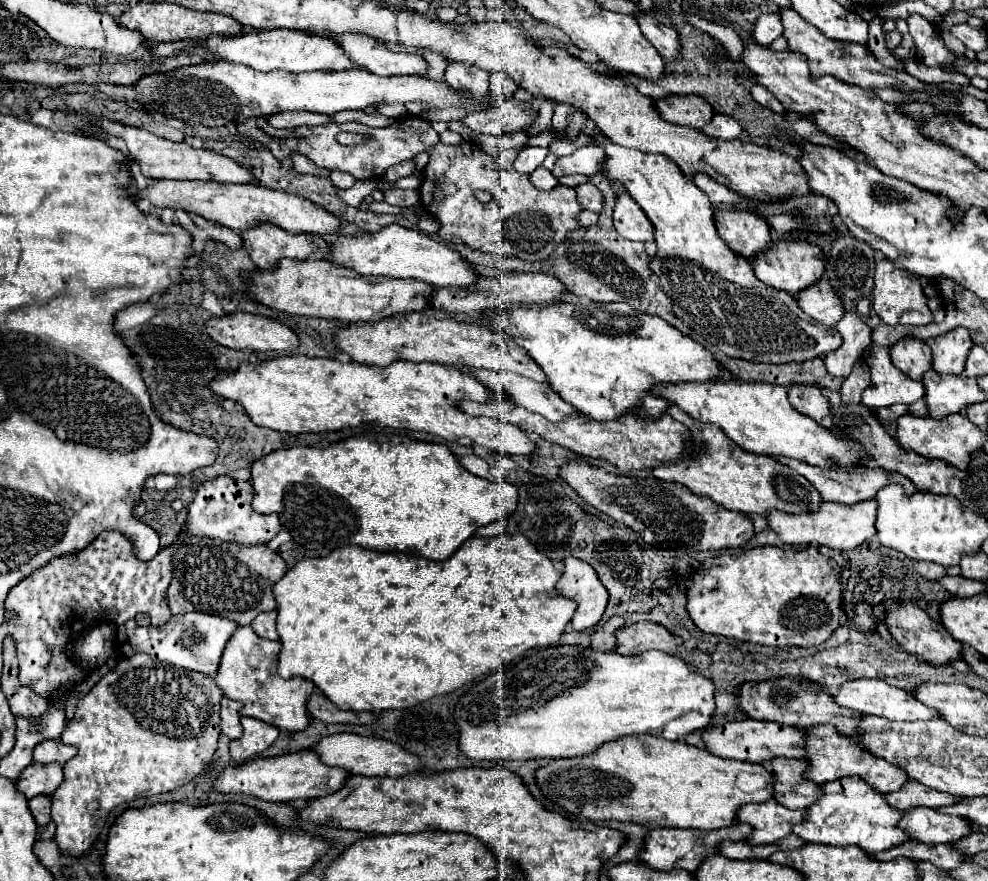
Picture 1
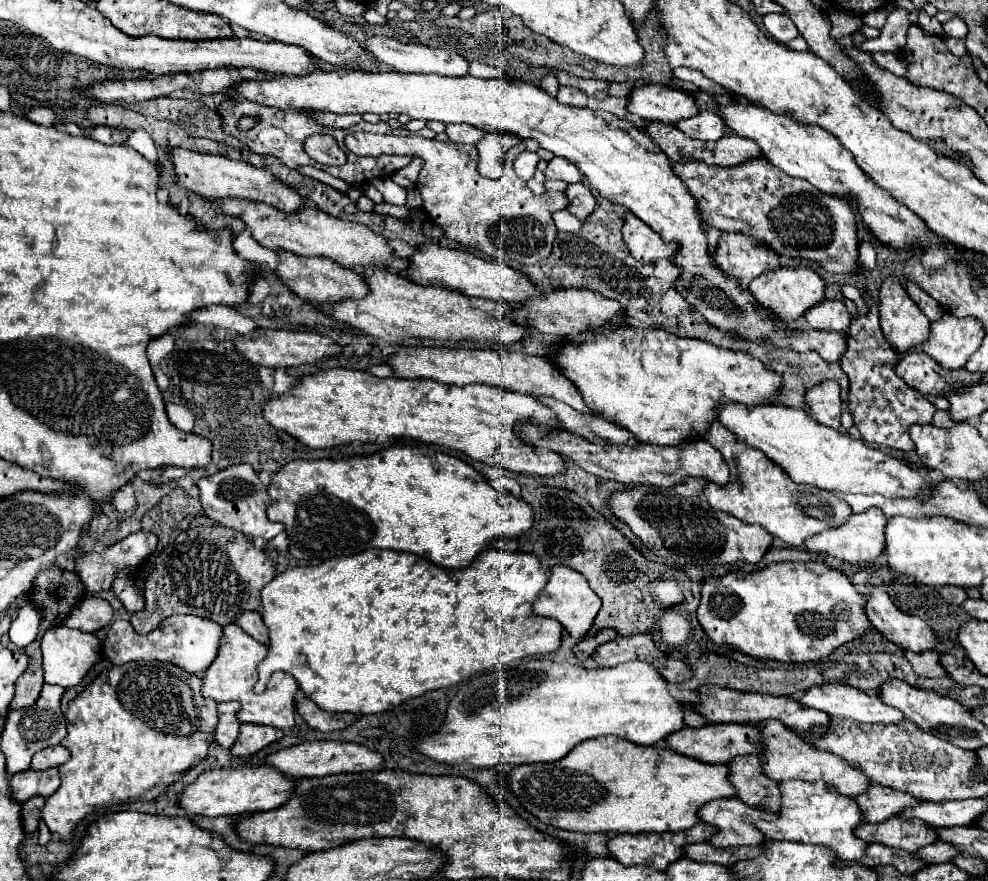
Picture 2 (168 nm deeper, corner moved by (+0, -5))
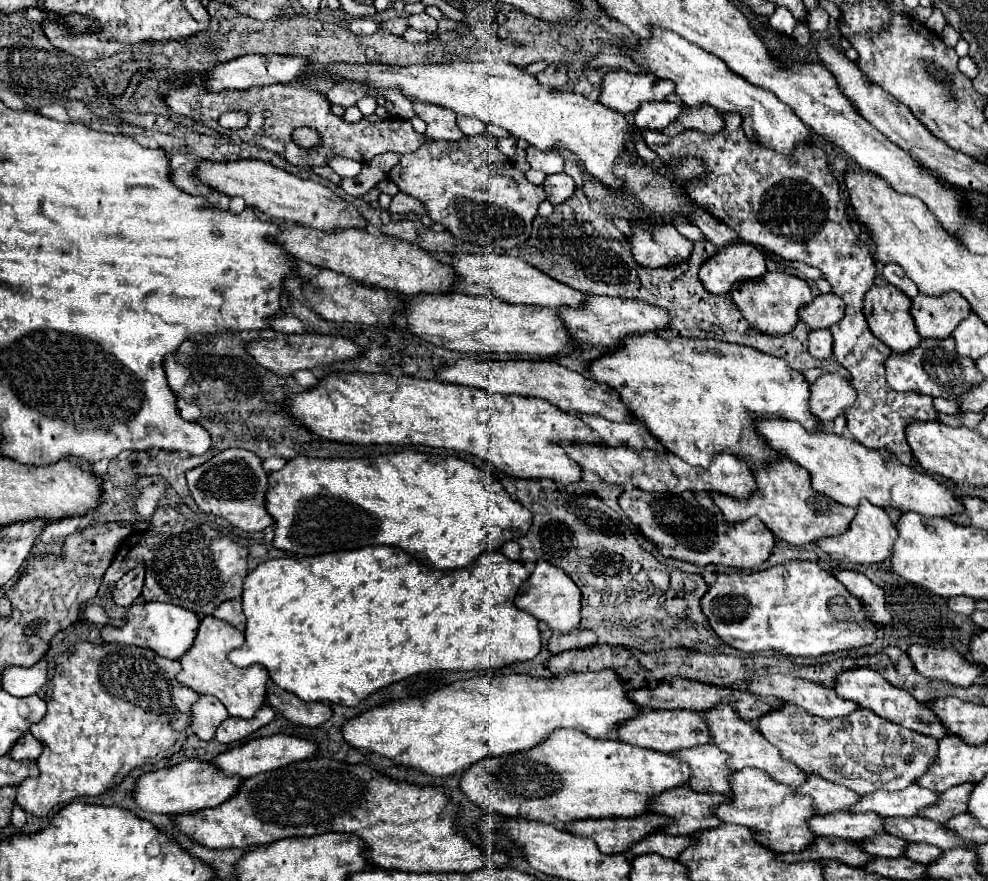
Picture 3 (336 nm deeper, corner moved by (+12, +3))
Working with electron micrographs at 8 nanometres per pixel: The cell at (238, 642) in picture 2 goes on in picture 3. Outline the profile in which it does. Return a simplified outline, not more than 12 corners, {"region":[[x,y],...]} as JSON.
{"region":[[214,616],[200,622],[180,658],[180,684],[216,696],[230,716],[266,706],[268,670],[238,668],[228,652],[240,632]]}

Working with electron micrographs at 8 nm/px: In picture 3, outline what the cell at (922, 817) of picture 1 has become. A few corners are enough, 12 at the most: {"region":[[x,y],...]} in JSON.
{"region":[[816,814],[816,836],[864,840],[886,834],[882,816]]}

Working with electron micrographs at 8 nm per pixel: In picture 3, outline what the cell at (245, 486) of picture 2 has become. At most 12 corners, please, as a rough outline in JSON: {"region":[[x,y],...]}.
{"region":[[224,450],[186,472],[200,510],[244,532],[274,522],[262,460]]}

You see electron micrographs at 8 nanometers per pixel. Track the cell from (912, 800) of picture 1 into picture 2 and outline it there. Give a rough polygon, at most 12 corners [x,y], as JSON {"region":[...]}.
{"region":[[868,786],[856,804],[872,824],[918,802],[906,792]]}

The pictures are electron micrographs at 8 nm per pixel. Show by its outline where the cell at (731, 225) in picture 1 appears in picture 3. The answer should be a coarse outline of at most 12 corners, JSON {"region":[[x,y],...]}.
{"region":[[744,242],[716,248],[700,280],[714,294],[766,272],[764,252]]}

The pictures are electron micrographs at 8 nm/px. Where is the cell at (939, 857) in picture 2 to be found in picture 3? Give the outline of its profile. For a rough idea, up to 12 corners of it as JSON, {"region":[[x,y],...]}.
{"region":[[876,836],[858,842],[874,856],[904,856],[904,840],[896,836]]}

